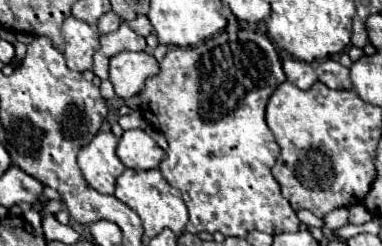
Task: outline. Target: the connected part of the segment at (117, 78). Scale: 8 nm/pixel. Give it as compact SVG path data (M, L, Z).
M125 51L113 57L109 63L109 79L121 99L137 95L143 89L145 79L157 75L159 71L159 61L145 51Z

